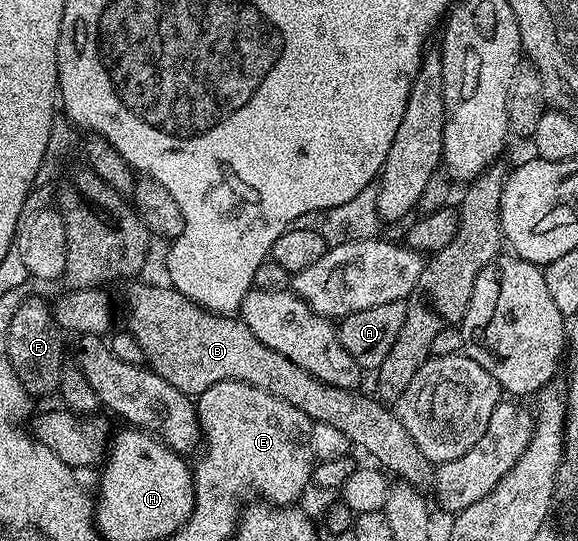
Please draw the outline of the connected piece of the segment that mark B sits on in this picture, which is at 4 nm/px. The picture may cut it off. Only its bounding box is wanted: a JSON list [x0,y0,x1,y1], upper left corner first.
[126,285,433,487]

